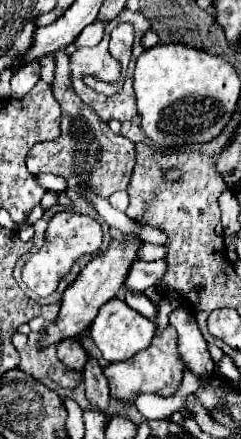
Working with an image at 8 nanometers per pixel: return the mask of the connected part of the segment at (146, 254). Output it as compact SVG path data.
M143 243L139 249L138 258L147 262L164 259L166 249L164 246Z

